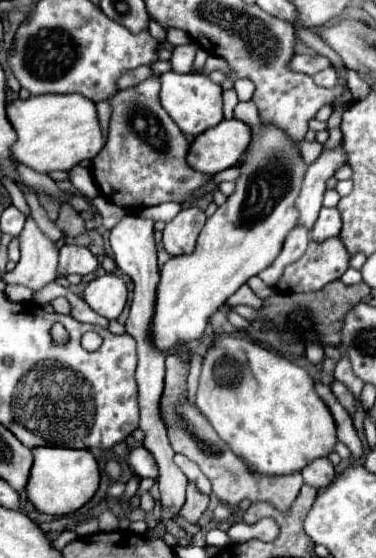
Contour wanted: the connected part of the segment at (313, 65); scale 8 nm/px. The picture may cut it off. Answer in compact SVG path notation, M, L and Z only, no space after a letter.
M308 54L292 56L292 60L288 64L290 70L300 72L300 74L308 74L308 76L314 76L316 72L320 72L328 66L330 66L330 60L326 56L318 56L318 54L316 56L308 56Z

